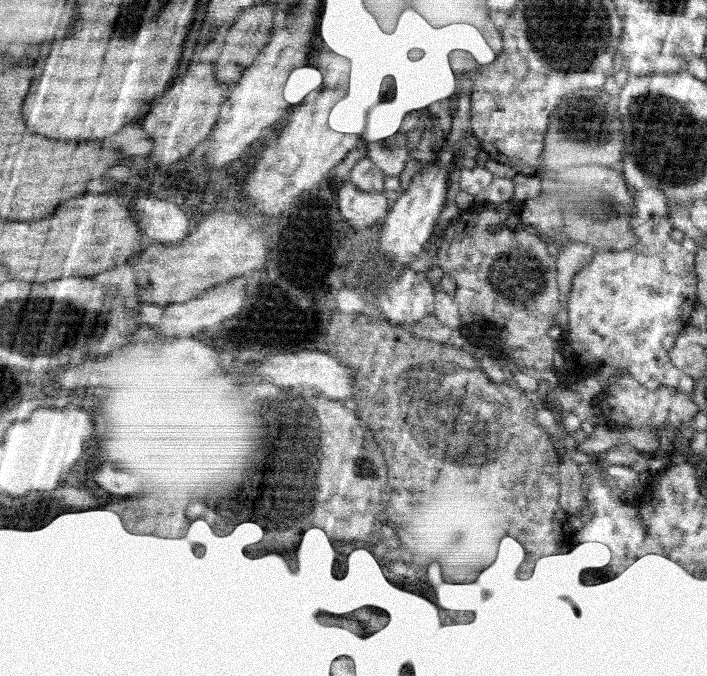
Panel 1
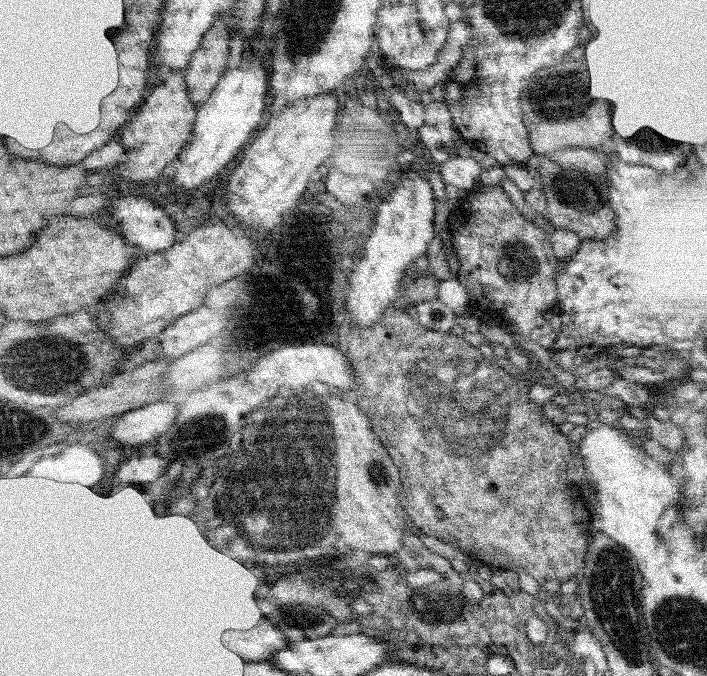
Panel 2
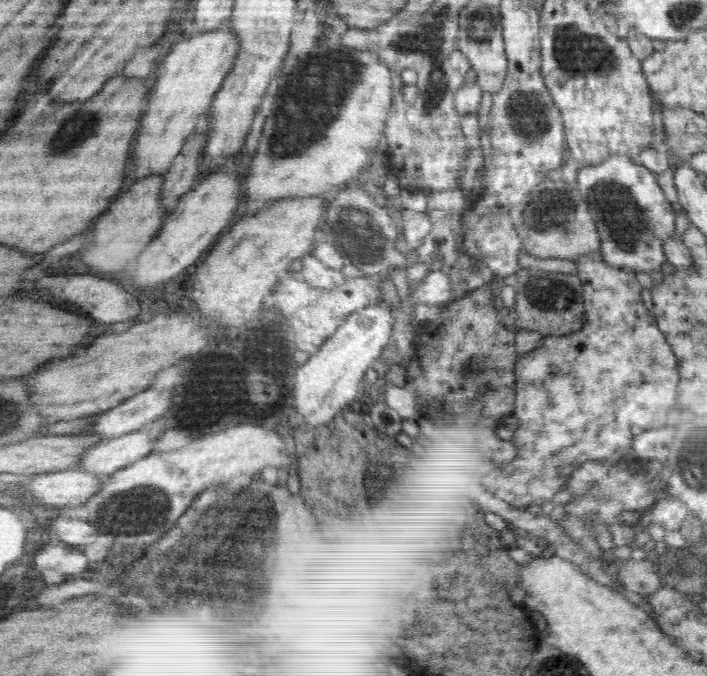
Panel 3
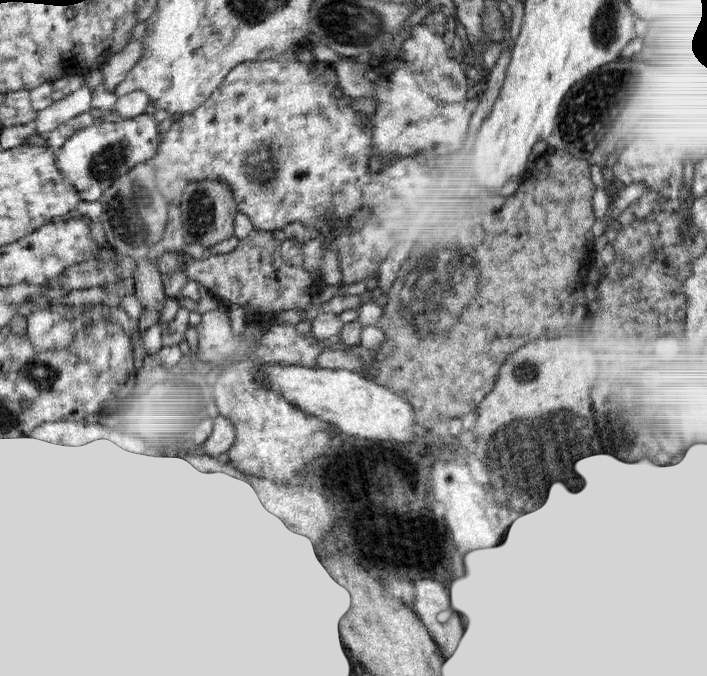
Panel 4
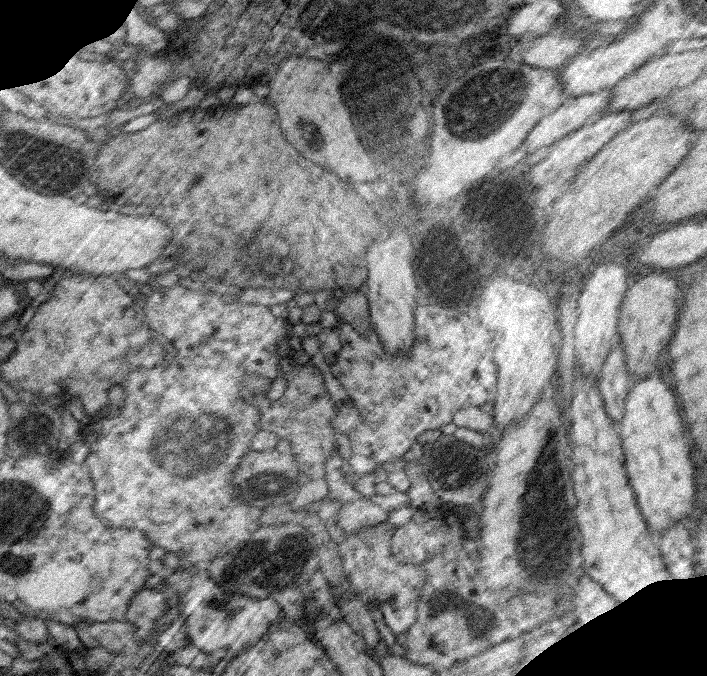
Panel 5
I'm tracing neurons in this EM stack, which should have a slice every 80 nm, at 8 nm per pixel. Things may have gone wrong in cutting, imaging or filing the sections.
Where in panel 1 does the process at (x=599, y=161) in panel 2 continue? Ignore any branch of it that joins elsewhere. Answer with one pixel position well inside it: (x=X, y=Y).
(x=607, y=180)

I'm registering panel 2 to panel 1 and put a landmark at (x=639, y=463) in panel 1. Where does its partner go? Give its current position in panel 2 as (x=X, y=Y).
(x=650, y=412)

